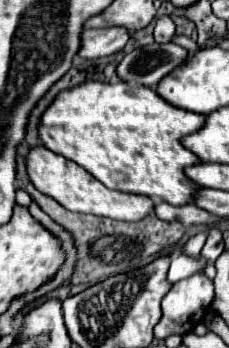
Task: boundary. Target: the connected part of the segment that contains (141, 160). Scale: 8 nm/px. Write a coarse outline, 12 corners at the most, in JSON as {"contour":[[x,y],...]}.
{"contour":[[148,86],[60,92],[38,132],[104,186],[184,206],[206,114]]}

